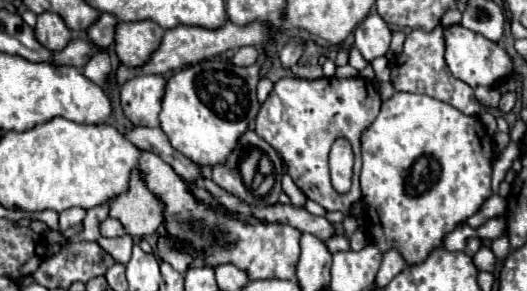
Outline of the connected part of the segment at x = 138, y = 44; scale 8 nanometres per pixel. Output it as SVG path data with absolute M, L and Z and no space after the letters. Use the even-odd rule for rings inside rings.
M152 20L118 22L114 34L114 48L122 64L142 66L158 48L164 30Z

